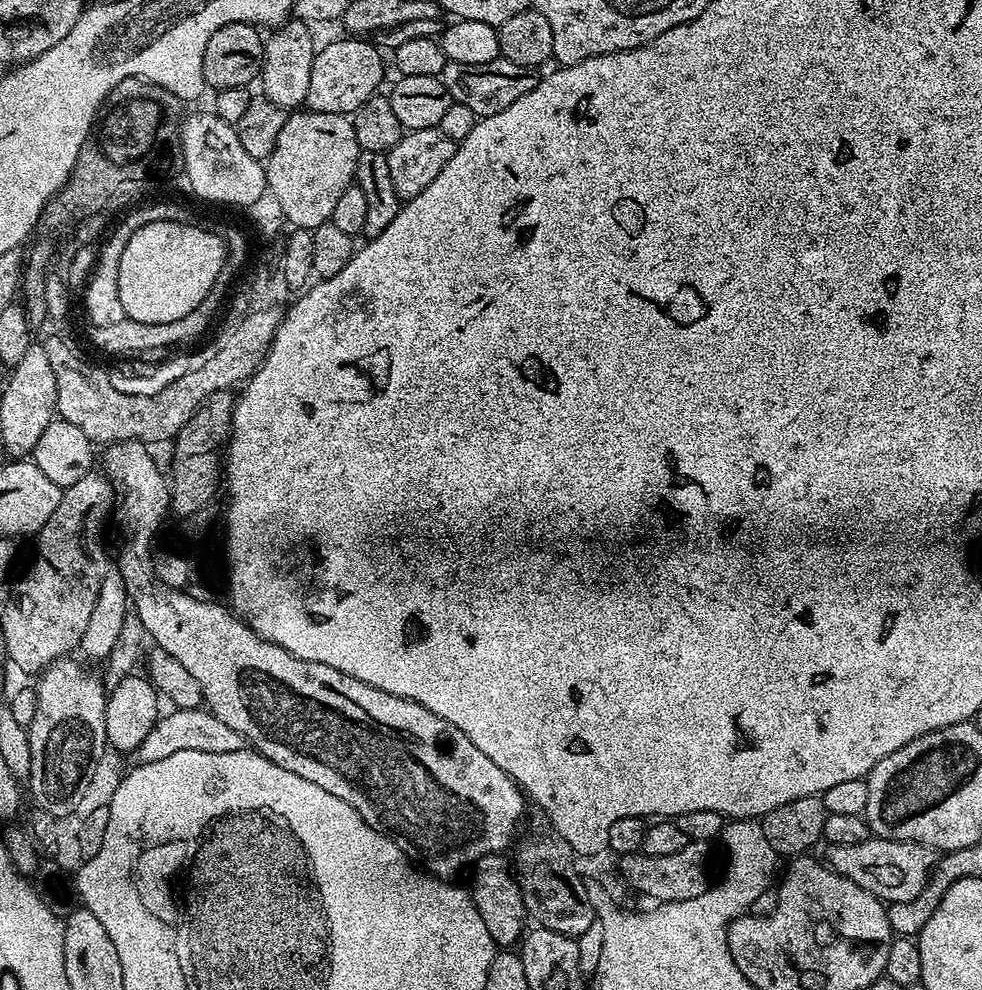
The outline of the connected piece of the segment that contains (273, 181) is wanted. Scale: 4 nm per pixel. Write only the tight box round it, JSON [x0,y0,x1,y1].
[266,110,361,230]

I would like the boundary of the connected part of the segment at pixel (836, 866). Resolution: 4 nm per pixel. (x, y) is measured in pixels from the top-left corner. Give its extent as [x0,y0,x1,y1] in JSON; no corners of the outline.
[826,838,938,904]

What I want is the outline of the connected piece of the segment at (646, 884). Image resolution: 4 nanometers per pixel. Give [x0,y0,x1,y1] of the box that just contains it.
[619,840,713,904]

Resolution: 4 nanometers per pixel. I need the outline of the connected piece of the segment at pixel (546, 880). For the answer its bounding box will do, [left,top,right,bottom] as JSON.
[514,811,596,938]

